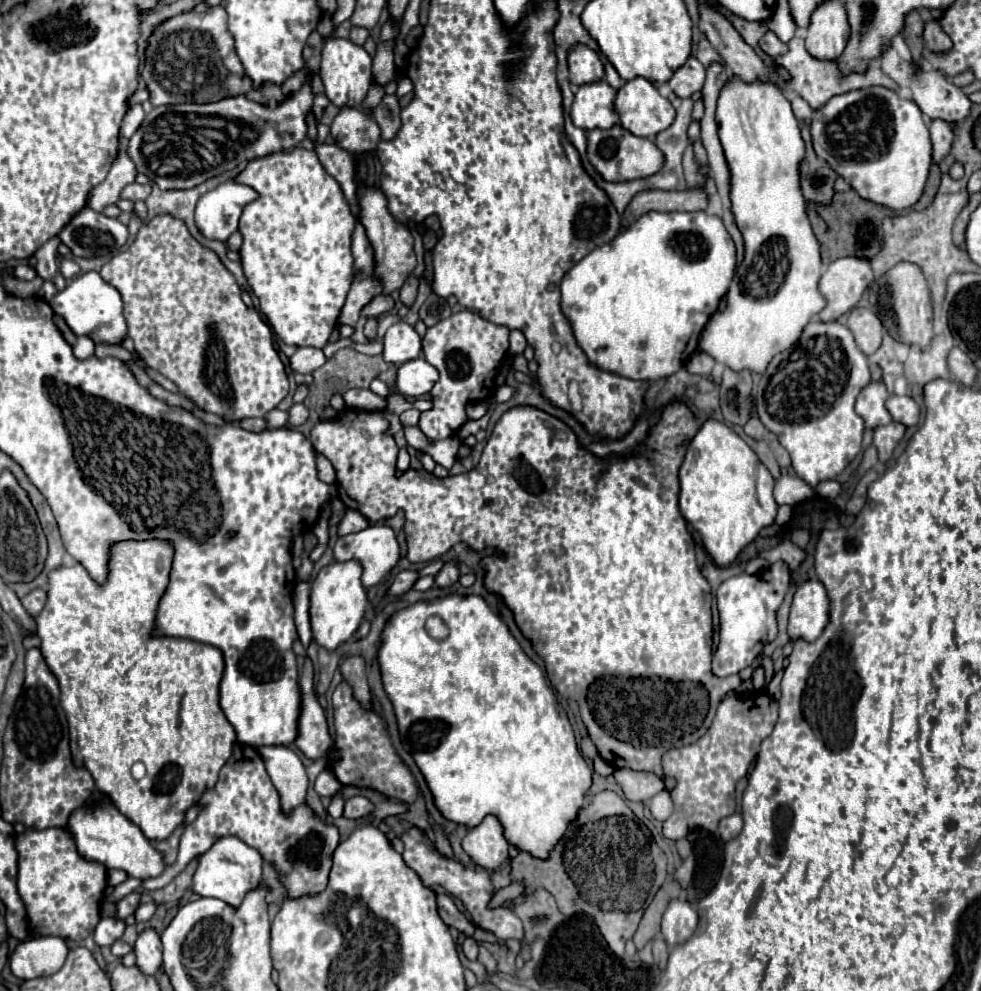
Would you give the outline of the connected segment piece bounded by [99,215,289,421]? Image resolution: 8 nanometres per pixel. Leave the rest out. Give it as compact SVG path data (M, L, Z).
M159 215L145 223L135 241L109 263L105 263L99 275L121 293L129 337L135 341L135 349L145 363L169 377L181 389L181 393L203 411L215 413L227 421L265 417L287 395L289 381L285 367L273 349L269 325L255 309L243 303L235 277L223 267L219 257L201 247L179 219L171 215Z

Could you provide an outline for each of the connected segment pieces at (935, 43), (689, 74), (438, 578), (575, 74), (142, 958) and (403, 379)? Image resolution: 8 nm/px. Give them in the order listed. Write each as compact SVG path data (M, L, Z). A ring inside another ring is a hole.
M931 11L931 15L933 15L933 21L925 23L925 33L923 33L927 49L931 49L931 51L951 49L953 43L951 43L951 39L949 39L949 35L947 35L947 33L941 29L941 25L939 25L941 11Z
M689 57L685 65L681 65L673 77L669 79L669 87L677 97L691 97L695 91L701 91L705 81L705 67L695 59Z
M451 561L451 563L445 563L443 569L435 575L435 585L433 585L433 587L437 587L437 589L447 589L447 587L451 587L453 583L457 583L457 579L459 579L457 567L455 567L455 561Z
M575 45L569 51L569 81L573 85L597 83L605 77L603 63L595 51L585 45Z
M145 929L135 941L137 967L145 975L155 975L161 969L161 939L153 929Z
M417 357L413 361L403 363L397 369L395 387L407 397L421 397L431 391L435 381L439 379L439 373L433 365L429 365L423 357Z

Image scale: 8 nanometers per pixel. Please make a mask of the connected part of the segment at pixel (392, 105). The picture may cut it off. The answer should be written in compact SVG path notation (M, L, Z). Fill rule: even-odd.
M385 95L381 99L381 103L375 107L373 119L381 127L381 139L393 139L395 133L399 131L399 127L401 127L399 111L401 111L401 107L399 107L397 95Z

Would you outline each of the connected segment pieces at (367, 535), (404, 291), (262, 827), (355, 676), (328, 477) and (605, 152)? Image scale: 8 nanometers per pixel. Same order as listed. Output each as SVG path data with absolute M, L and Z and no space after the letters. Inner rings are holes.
M369 525L363 531L337 539L335 561L357 559L363 565L363 585L377 585L399 561L401 549L389 525Z
M411 275L411 277L405 281L405 285L401 287L401 291L399 291L399 299L401 299L401 303L403 303L405 307L411 307L411 305L415 303L417 287L419 287L419 281L417 281L415 275Z
M237 743L233 755L223 765L219 781L209 789L199 803L203 811L199 817L185 829L179 845L177 861L165 869L163 875L143 881L143 889L155 891L165 887L175 875L179 875L185 865L205 853L219 837L233 835L255 847L265 859L269 859L287 889L289 897L299 897L305 893L319 893L327 885L327 875L331 869L331 855L339 843L339 831L335 825L325 825L319 821L307 805L300 805L289 815L283 815L279 809L279 795L265 771L263 759L257 749Z
M361 655L347 657L347 659L343 659L339 669L341 669L341 675L345 677L345 681L353 687L353 693L361 701L361 705L365 709L371 709L373 707L373 697L371 697L367 677L365 677L365 659Z
M317 453L317 471L319 471L319 479L325 481L325 483L335 483L335 471L333 471L333 465Z
M613 125L611 129L605 129L605 131L589 131L587 133L587 159L595 167L595 171L609 183L645 179L661 171L661 163L665 163L665 155L657 151L655 143L625 131L621 125Z

